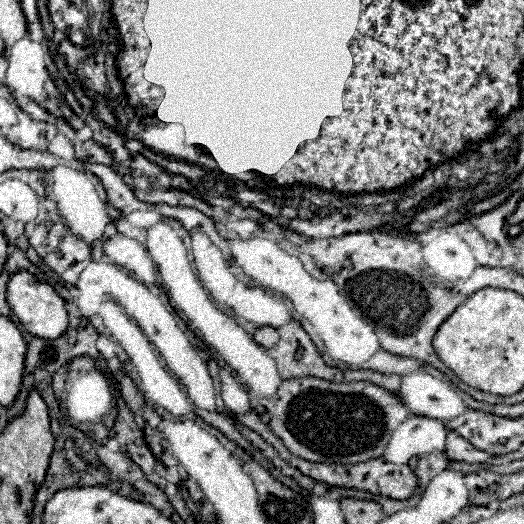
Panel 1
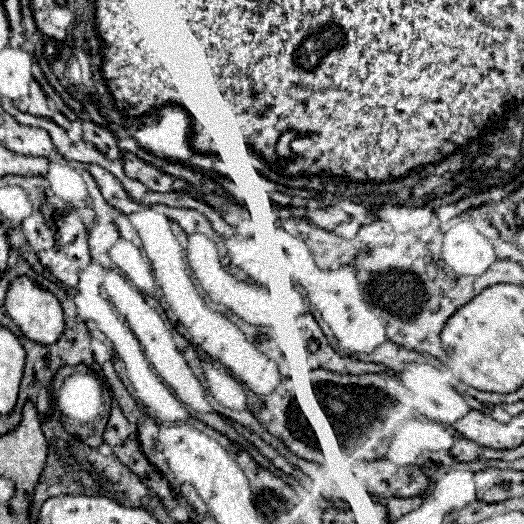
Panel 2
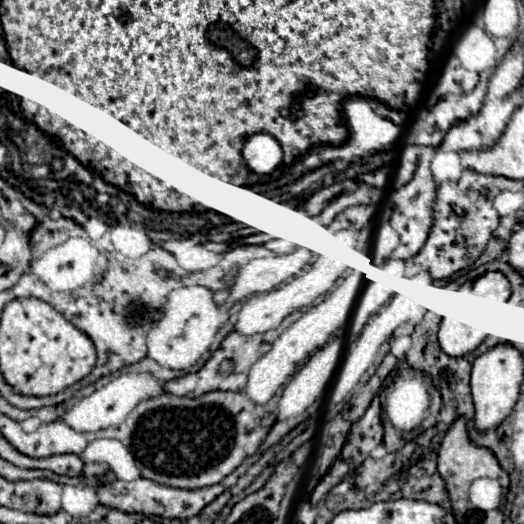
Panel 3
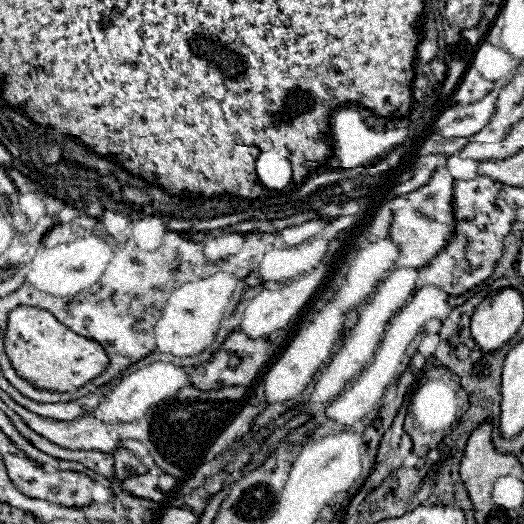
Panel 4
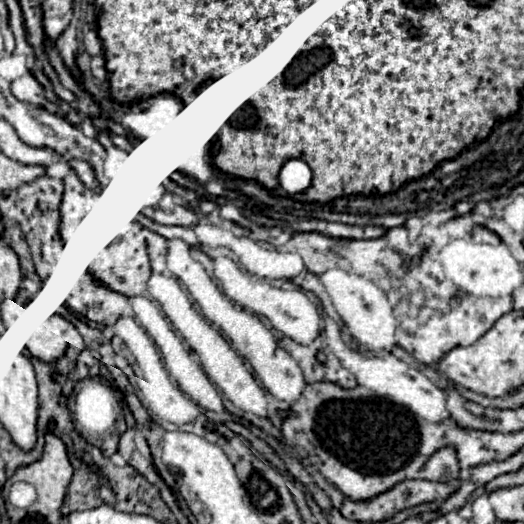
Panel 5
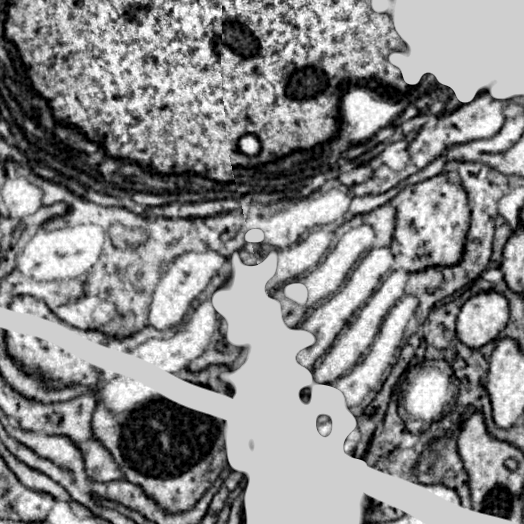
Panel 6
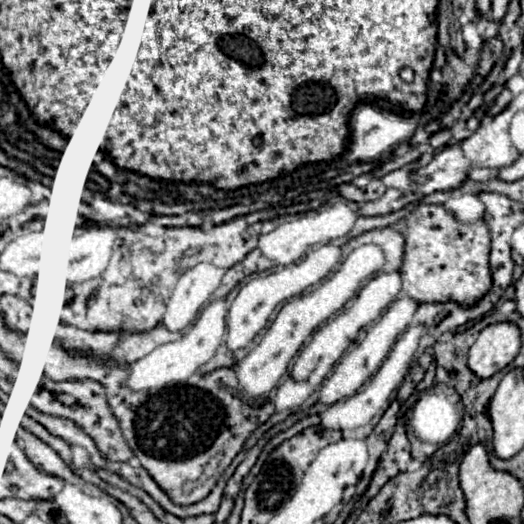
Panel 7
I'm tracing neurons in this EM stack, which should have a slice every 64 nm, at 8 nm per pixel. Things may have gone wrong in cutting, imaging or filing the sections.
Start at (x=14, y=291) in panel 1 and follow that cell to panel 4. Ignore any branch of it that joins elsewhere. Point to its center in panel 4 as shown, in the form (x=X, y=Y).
(x=499, y=318)

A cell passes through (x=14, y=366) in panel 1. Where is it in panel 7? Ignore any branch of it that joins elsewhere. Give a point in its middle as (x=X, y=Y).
(x=513, y=409)

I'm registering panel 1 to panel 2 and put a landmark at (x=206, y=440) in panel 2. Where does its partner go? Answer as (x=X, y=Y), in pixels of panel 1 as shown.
(x=212, y=439)

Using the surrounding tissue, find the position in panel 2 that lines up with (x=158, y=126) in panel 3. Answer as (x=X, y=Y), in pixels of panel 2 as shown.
(x=389, y=123)

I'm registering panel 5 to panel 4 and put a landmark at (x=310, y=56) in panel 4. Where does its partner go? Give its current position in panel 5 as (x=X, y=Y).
(x=203, y=50)

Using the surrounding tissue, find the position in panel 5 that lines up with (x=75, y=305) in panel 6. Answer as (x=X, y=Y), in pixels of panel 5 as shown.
(x=469, y=320)

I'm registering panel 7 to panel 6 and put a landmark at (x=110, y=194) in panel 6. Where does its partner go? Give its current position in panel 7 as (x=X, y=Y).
(x=118, y=205)

